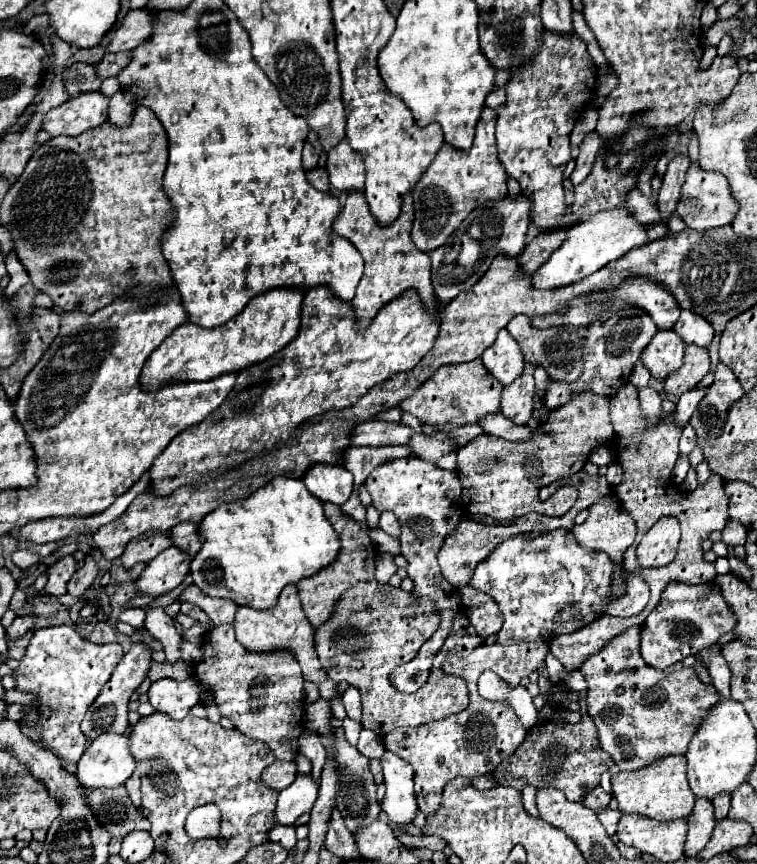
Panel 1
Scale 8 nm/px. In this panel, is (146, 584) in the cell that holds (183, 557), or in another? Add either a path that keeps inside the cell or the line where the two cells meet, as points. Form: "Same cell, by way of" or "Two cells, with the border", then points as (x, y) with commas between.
Same cell, by way of (153, 575)

